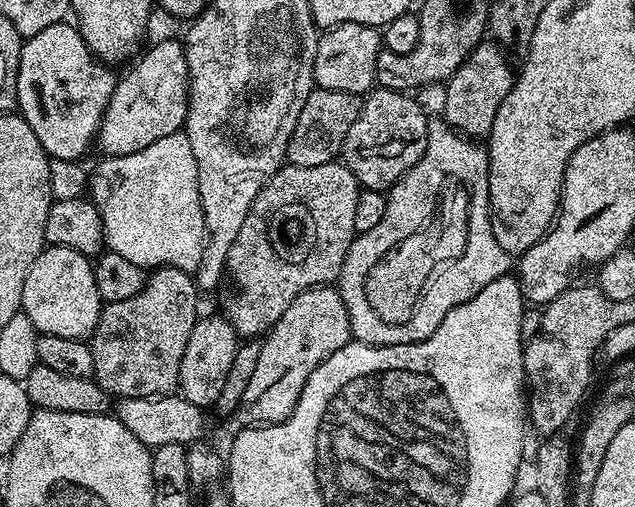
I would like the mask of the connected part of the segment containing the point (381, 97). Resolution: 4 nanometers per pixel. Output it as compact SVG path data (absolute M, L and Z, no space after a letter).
M374 88L364 98L361 114L343 143L340 160L355 175L358 186L378 191L388 191L393 184L419 163L427 151L430 118L425 117L416 96L395 89Z

